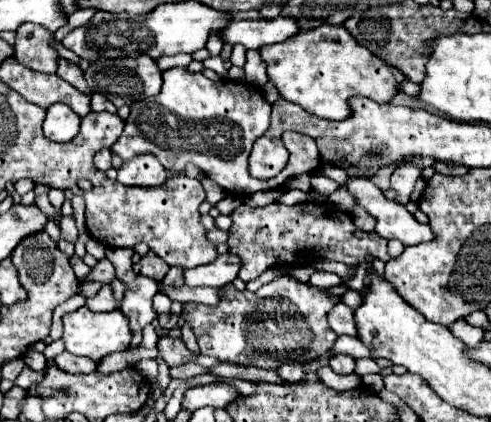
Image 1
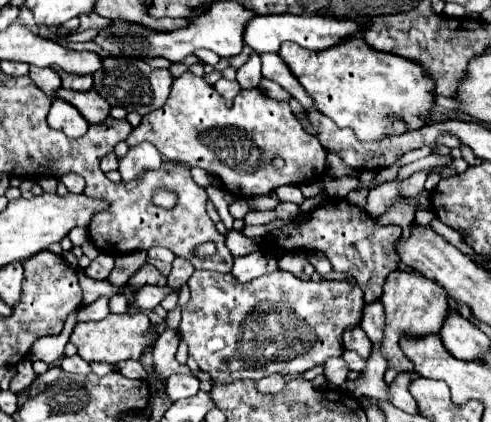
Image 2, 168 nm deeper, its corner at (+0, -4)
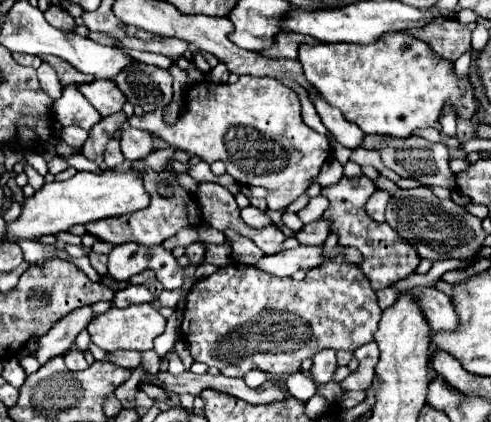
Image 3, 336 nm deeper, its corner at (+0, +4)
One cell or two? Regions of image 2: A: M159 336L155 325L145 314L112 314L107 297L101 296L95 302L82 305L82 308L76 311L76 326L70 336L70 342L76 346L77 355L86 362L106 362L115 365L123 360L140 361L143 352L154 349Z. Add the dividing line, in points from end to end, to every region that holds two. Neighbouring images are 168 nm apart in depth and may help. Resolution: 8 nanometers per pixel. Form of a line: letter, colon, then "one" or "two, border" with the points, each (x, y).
A: two, border (110, 313), (98, 320), (76, 323)

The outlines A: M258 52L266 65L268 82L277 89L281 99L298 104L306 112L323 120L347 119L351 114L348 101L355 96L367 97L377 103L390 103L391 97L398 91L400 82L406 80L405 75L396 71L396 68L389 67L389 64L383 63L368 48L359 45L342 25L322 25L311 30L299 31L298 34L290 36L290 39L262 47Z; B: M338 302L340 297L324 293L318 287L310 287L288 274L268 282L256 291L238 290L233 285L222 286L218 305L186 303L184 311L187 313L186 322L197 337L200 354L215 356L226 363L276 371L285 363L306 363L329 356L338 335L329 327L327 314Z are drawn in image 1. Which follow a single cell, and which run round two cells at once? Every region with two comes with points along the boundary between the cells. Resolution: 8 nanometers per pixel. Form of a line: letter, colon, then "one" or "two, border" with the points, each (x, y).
A: one
B: one

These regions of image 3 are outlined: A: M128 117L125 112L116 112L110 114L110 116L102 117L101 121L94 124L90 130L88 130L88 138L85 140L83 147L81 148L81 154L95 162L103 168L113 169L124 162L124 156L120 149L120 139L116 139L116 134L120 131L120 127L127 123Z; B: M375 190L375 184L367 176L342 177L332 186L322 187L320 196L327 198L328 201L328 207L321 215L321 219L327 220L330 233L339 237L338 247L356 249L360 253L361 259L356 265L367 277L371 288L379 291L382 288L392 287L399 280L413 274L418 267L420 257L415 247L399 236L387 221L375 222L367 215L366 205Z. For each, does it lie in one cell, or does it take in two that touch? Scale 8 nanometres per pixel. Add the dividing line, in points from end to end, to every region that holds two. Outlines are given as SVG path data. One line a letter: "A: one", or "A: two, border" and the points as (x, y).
A: two, border (114, 136), (104, 149), (103, 165)
B: one

